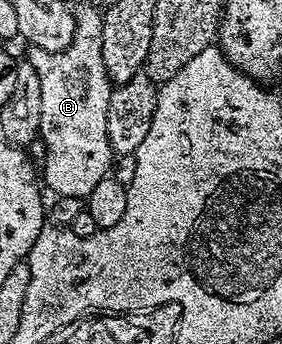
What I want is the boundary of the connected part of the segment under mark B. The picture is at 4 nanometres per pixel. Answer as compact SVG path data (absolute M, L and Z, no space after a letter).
M93 36L93 56L89 56L89 64L85 64L85 56L69 56L69 51L59 50L48 52L30 47L27 63L39 74L39 87L42 94L42 126L40 143L45 143L45 172L43 168L43 184L46 189L53 191L54 197L67 198L85 197L95 190L95 185L104 176L110 175L109 168L115 160L111 142L107 136L108 100L111 91L111 81L103 66L103 36Z

